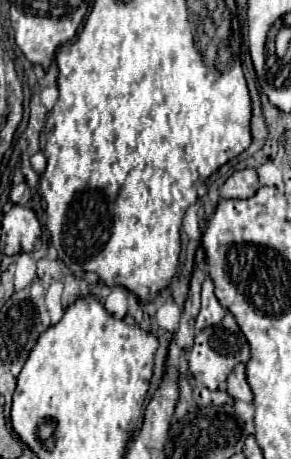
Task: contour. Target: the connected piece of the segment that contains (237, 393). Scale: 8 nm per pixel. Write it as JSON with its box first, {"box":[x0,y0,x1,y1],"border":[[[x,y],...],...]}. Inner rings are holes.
{"box":[226,364,252,402],"border":[[[238,364],[228,380],[226,380],[226,390],[234,400],[244,400],[244,402],[252,402],[252,390],[250,384],[246,380],[246,364]]]}

